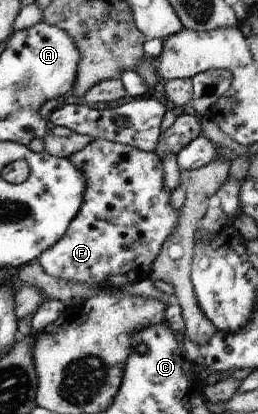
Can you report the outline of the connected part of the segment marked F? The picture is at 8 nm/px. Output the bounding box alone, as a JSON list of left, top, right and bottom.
[38,138,180,287]

